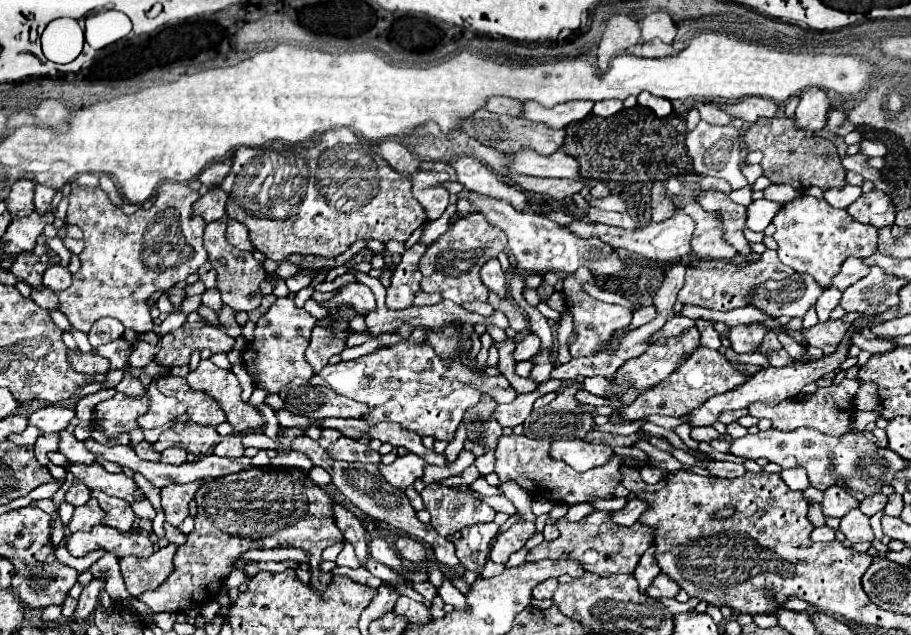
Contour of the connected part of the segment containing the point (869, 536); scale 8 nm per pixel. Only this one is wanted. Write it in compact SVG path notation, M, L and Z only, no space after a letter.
M851 509L843 519L841 519L841 527L843 535L851 541L851 543L857 543L857 541L873 541L875 535L873 535L873 529L869 525L869 517L863 515L859 509Z

